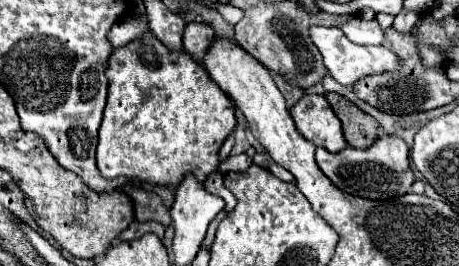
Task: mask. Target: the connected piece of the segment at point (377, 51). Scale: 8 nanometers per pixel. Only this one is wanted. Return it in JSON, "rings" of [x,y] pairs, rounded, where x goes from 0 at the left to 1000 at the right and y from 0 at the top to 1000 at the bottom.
{"rings":[[[680,98],[675,135],[680,135],[684,165],[693,173],[697,203],[706,211],[706,241],[710,241],[719,286],[732,308],[741,308],[745,323],[771,331],[771,316],[780,301],[789,301],[793,286],[815,286],[815,278],[832,278],[832,271],[867,271],[867,256],[876,256],[876,226],[867,226],[867,211],[858,211],[858,195],[850,195],[845,180],[837,180],[837,173],[780,173],[780,165],[763,158],[741,105]]]}

